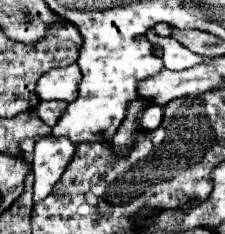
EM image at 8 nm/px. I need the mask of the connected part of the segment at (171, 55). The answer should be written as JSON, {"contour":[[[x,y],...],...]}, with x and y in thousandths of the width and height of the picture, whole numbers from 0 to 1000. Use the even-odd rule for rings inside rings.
{"contour":[[[667,120],[644,154],[667,179],[698,184],[711,197],[720,261],[729,286],[747,291],[747,299],[800,303],[809,291],[844,291],[844,282],[889,274],[889,265],[924,265],[924,248],[844,222],[827,197],[809,197],[773,162],[702,154],[684,120]]]}

